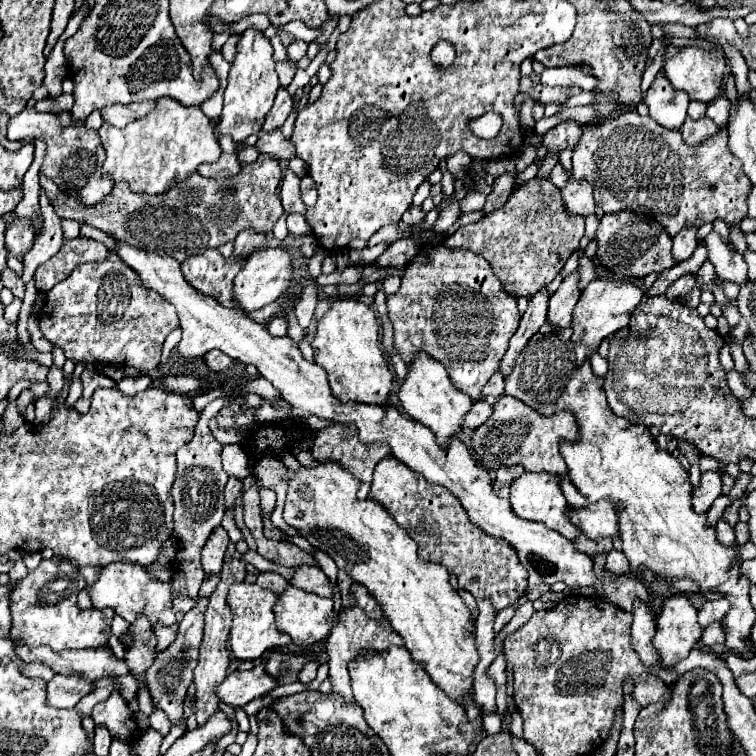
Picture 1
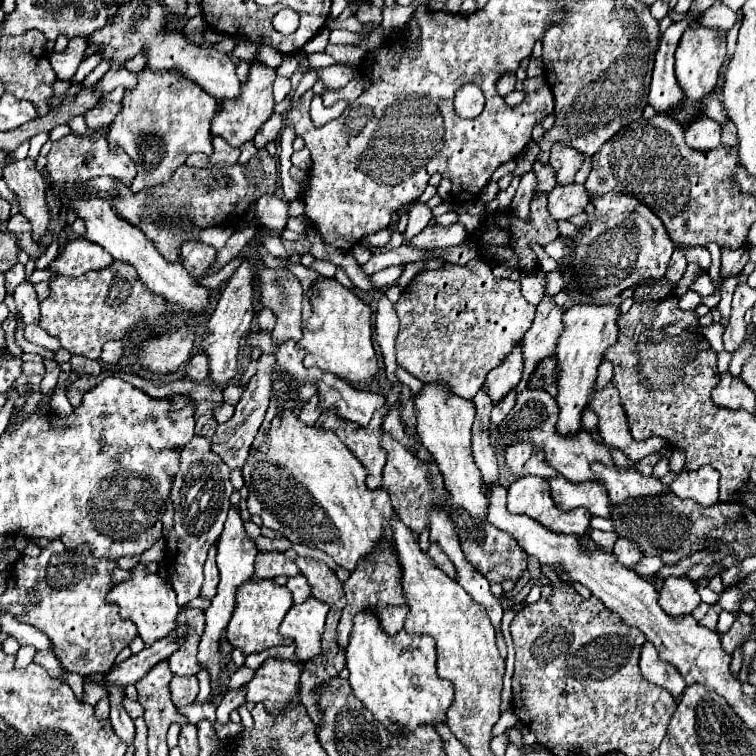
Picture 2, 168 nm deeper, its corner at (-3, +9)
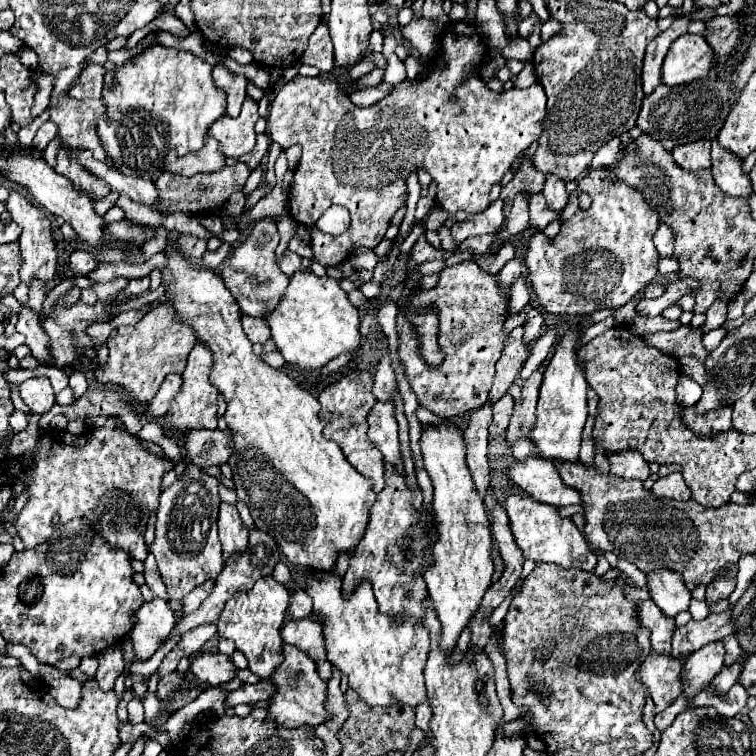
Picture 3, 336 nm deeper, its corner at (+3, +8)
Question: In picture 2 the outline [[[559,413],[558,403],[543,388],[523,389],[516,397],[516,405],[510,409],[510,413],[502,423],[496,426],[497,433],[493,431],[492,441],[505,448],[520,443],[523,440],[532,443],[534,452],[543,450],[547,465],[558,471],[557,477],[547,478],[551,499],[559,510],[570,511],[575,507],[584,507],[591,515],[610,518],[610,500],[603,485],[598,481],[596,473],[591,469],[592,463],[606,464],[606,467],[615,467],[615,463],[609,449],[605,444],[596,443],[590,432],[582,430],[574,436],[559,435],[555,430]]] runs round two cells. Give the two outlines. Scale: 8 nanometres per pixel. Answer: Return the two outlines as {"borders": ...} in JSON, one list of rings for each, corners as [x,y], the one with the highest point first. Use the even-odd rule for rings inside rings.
{"borders":[[[[527,386],[521,393],[518,393],[516,405],[510,409],[507,418],[496,426],[499,431],[497,433],[493,431],[492,441],[508,448],[514,443],[527,440],[527,442],[532,443],[534,452],[543,450],[547,465],[556,469],[571,483],[596,482],[598,479],[596,473],[591,469],[592,463],[606,464],[606,467],[616,466],[609,449],[602,442],[596,443],[587,430],[576,432],[574,436],[559,435],[558,431],[555,430],[558,413],[559,406],[554,397],[551,397],[543,388],[529,388]]],[[[563,475],[547,478],[551,499],[559,510],[570,511],[575,507],[584,507],[591,515],[610,518],[610,500],[600,481],[571,483]]]]}

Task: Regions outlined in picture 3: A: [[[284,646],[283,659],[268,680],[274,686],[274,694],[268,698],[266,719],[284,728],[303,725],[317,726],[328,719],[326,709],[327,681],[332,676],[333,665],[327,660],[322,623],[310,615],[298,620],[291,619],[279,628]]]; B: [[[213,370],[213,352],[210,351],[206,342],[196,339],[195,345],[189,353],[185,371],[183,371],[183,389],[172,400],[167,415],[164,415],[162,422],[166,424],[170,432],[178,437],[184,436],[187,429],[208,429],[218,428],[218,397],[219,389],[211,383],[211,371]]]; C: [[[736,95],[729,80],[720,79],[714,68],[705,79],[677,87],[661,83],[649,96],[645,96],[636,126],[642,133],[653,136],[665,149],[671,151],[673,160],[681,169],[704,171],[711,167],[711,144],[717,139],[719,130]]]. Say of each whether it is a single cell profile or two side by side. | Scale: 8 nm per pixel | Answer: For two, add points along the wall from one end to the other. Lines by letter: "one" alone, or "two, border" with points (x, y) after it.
A: two, border (284, 644), (287, 643), (298, 647), (315, 665), (316, 672), (326, 681)
B: one
C: two, border (712, 140), (702, 138), (681, 143), (671, 151)

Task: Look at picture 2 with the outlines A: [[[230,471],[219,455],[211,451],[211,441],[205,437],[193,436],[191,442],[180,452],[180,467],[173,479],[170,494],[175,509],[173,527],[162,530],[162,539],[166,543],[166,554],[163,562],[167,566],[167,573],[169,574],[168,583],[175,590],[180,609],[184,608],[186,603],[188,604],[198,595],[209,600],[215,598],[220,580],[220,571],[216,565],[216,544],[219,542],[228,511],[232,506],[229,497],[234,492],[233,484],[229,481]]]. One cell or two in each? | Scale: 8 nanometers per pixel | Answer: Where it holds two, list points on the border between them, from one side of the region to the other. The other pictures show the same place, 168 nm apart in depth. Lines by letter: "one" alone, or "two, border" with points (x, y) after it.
A: two, border (215, 545), (208, 550), (204, 560), (203, 580), (198, 592), (199, 594)

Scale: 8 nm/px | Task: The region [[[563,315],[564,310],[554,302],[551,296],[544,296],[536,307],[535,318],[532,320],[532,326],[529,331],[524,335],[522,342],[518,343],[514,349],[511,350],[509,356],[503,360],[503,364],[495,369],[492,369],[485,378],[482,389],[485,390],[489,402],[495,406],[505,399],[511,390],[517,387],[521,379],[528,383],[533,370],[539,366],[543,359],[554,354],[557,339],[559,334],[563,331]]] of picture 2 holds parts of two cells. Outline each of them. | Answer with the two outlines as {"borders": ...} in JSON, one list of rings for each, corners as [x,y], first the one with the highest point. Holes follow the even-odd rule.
{"borders":[[[[544,296],[536,307],[532,326],[521,342],[523,361],[522,380],[528,383],[533,370],[543,359],[554,354],[557,339],[563,331],[564,310],[551,296]]],[[[521,342],[511,350],[509,356],[503,360],[503,364],[495,369],[492,369],[485,378],[482,389],[485,390],[489,402],[495,406],[505,399],[511,390],[517,387],[517,384],[522,379],[522,353]]]]}

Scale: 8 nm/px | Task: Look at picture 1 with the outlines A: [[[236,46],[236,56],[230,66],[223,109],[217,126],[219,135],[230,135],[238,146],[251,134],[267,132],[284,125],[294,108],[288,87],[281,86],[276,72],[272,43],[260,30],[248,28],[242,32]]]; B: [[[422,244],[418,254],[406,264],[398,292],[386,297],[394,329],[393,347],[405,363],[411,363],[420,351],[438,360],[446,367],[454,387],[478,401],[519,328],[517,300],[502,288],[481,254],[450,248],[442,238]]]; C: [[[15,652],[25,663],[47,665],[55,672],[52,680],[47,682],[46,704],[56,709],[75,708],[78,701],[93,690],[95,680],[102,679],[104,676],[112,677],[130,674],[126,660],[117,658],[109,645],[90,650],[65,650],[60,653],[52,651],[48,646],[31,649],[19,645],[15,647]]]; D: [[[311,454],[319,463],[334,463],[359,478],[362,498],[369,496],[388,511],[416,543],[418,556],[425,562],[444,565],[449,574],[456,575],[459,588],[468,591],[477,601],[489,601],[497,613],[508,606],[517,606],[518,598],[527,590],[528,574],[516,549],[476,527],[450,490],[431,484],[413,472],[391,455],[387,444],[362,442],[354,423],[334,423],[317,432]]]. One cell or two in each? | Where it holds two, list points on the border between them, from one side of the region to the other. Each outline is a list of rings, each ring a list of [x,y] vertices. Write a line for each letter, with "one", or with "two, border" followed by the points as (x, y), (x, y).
A: two, border (281, 86), (275, 93), (272, 105), (261, 125), (262, 130)
B: one
C: two, border (55, 674), (84, 676), (93, 682)
D: two, border (390, 455), (385, 455), (375, 465), (370, 482), (369, 495)

